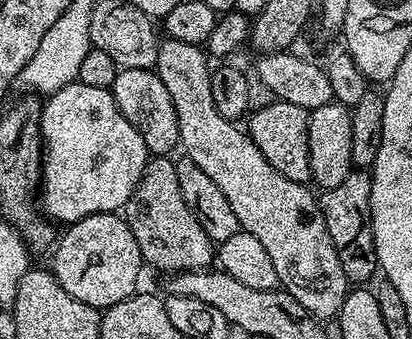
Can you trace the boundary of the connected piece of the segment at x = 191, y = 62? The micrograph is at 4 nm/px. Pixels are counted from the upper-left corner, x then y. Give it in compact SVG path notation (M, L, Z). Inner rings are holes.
M170 38L164 39L159 45L159 53L153 68L154 71L158 72L161 82L165 82L165 90L169 90L169 98L173 98L173 110L177 110L179 148L182 155L188 160L197 162L197 166L201 166L201 170L205 170L205 174L209 174L209 178L213 178L213 183L221 189L221 194L225 194L229 206L233 209L233 214L237 214L237 222L240 229L253 234L253 238L257 238L257 242L261 242L261 246L265 246L265 250L269 253L269 258L273 262L273 267L277 269L277 278L282 291L289 293L293 298L297 298L297 302L301 302L301 306L305 306L307 313L314 316L316 320L320 322L334 321L341 310L341 302L345 302L347 297L349 281L345 278L345 270L341 270L341 258L337 258L337 250L333 246L333 238L329 238L329 230L325 230L325 218L319 209L316 193L311 193L312 189L308 185L289 182L289 178L277 174L277 170L273 170L273 166L269 166L269 162L265 162L265 154L261 154L261 150L257 150L257 146L252 142L246 131L236 121L225 119L221 114L221 110L217 110L217 102L213 102L213 82L211 81L213 68L212 65L209 66L207 63L209 63L209 57L200 45Z

